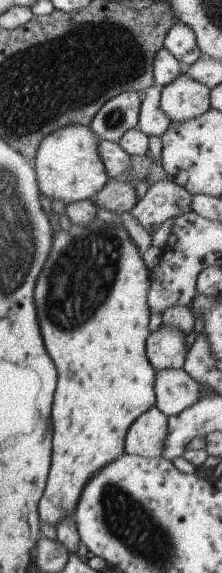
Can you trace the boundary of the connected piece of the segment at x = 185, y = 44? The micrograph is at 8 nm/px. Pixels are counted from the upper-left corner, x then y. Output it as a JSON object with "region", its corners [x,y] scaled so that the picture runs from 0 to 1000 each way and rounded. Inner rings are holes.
{"region":[[[784,37],[779,44],[752,51],[734,82],[802,110],[815,110],[824,119],[865,113],[910,96],[883,79],[865,51],[811,37]]]}

